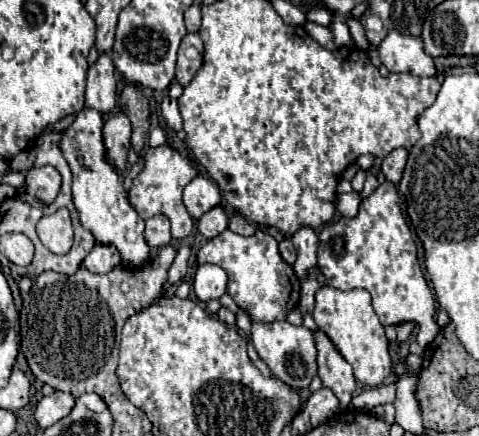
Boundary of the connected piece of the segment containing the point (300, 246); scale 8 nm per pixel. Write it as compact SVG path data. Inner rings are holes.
M302 226L302 228L296 230L296 234L292 234L290 240L292 240L292 244L296 246L296 252L298 252L298 260L294 264L294 272L296 272L298 278L304 278L306 272L316 266L318 236L316 236L314 228Z

